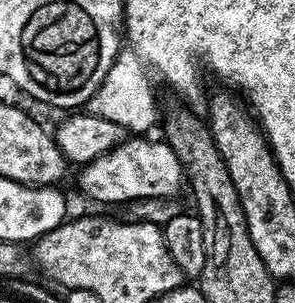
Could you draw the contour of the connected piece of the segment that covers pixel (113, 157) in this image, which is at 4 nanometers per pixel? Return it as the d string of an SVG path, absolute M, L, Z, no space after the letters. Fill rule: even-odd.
M127 140L119 144L117 150L109 150L104 152L102 158L92 160L88 165L81 167L78 178L78 186L82 190L86 190L86 194L90 198L95 198L98 202L114 202L117 198L121 200L133 200L135 198L173 198L176 192L174 190L183 189L184 175L180 160L174 157L174 153L170 151L165 141L158 142L142 142L146 140Z

